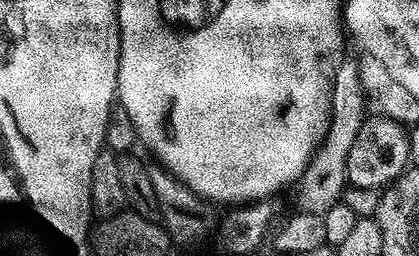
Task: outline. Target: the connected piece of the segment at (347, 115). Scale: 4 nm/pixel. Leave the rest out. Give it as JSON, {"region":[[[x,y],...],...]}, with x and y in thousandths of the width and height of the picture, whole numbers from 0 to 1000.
{"region":[[[823,230],[811,242],[800,281],[797,336],[790,344],[790,473],[778,535],[761,566],[759,590],[742,617],[730,664],[714,695],[704,746],[709,762],[706,820],[716,836],[768,840],[785,813],[814,785],[814,762],[826,734],[828,621],[833,586],[852,520],[876,461],[874,395],[862,355],[854,242]]]}

